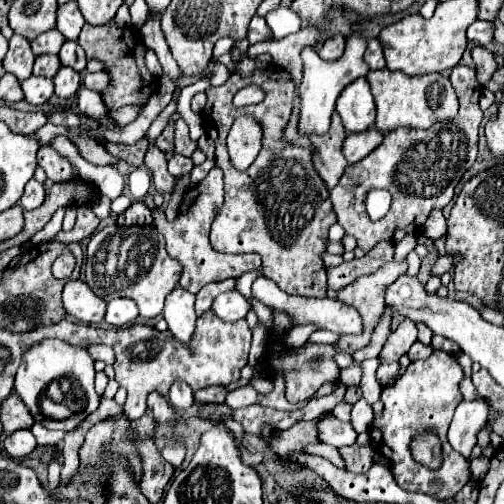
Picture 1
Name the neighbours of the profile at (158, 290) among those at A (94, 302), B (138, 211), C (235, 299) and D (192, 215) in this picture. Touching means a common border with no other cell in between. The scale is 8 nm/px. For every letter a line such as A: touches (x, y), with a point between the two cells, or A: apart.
A: touches (94, 292)
B: touches (136, 225)
C: apart
D: touches (168, 254)

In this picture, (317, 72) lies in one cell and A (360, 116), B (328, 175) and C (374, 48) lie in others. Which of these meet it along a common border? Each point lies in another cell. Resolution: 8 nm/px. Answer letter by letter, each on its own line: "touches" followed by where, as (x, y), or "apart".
A: touches (344, 88)
B: touches (312, 134)
C: touches (363, 57)

